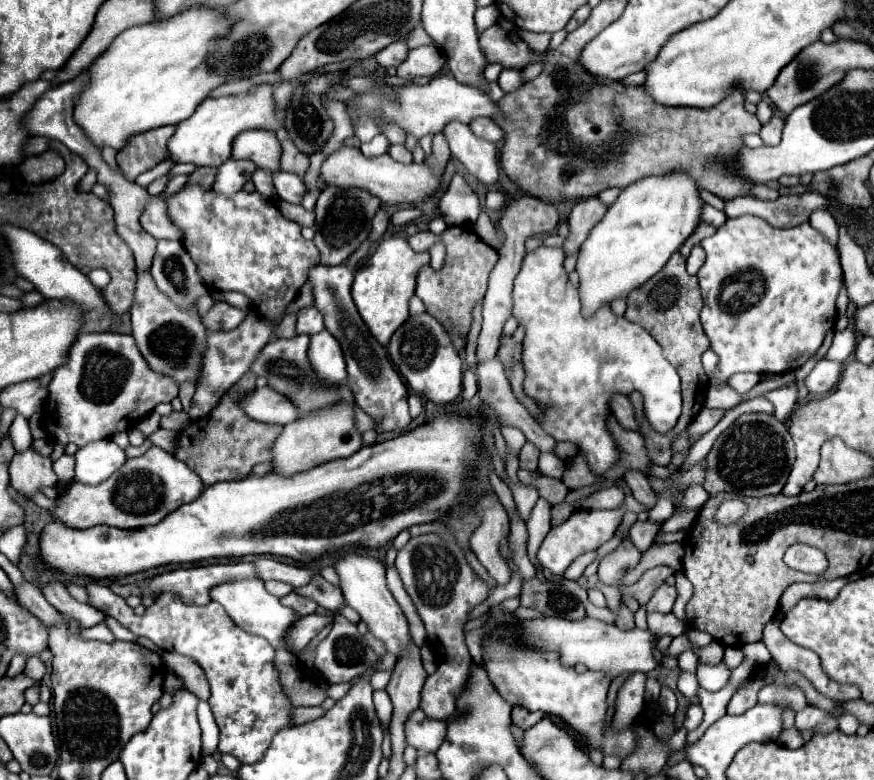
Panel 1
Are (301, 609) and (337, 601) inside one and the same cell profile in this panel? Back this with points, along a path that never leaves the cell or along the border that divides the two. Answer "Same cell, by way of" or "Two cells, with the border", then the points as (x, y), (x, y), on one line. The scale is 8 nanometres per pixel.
Two cells, with the border (293, 594), (301, 595), (305, 598), (310, 598), (311, 600), (314, 600), (318, 605)

